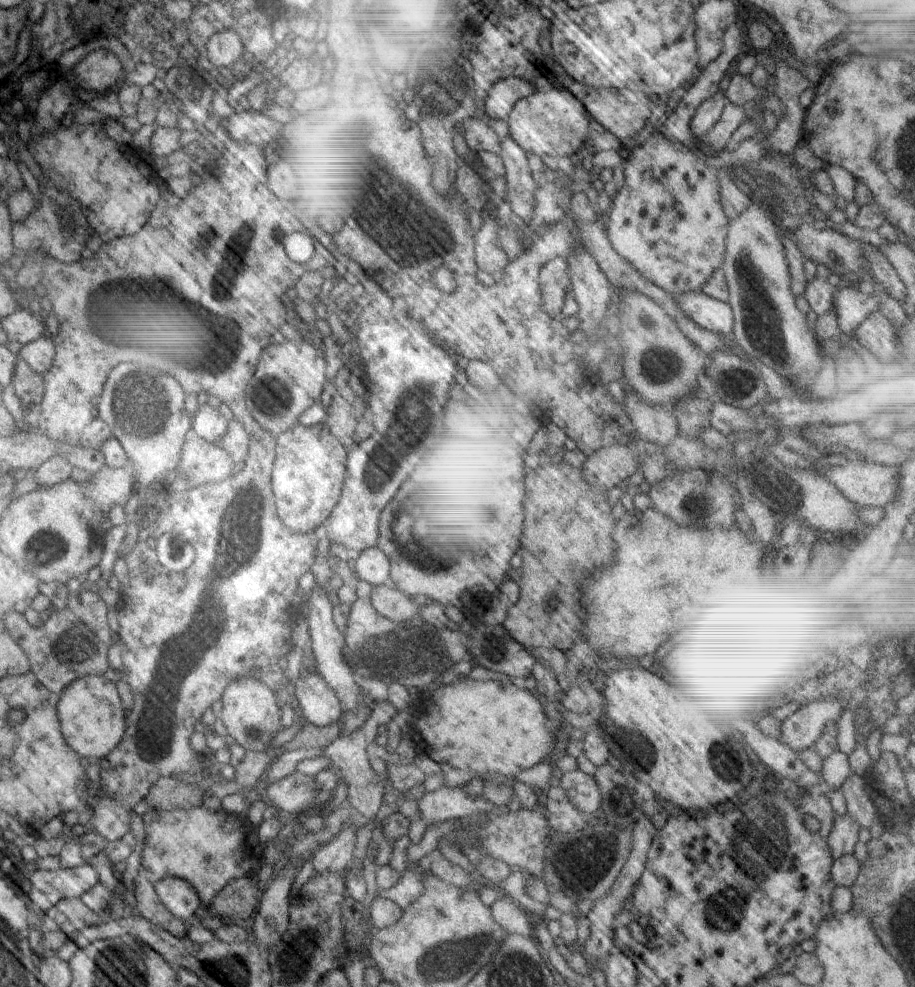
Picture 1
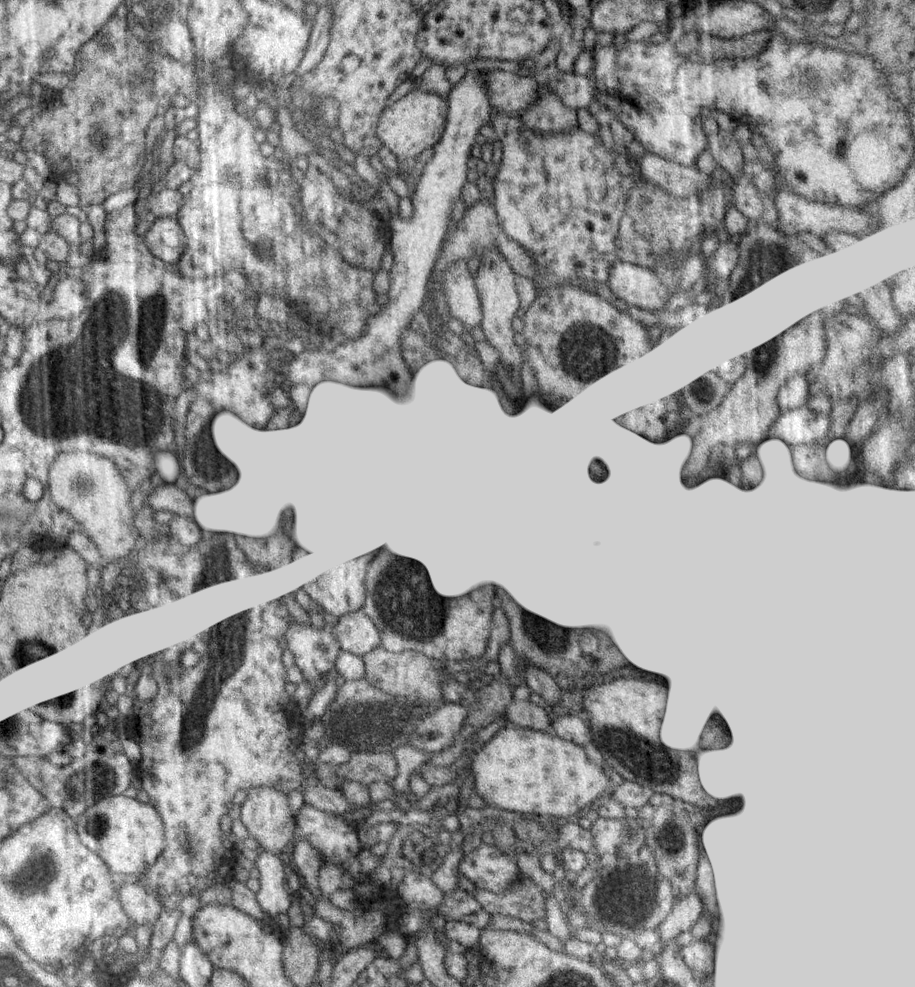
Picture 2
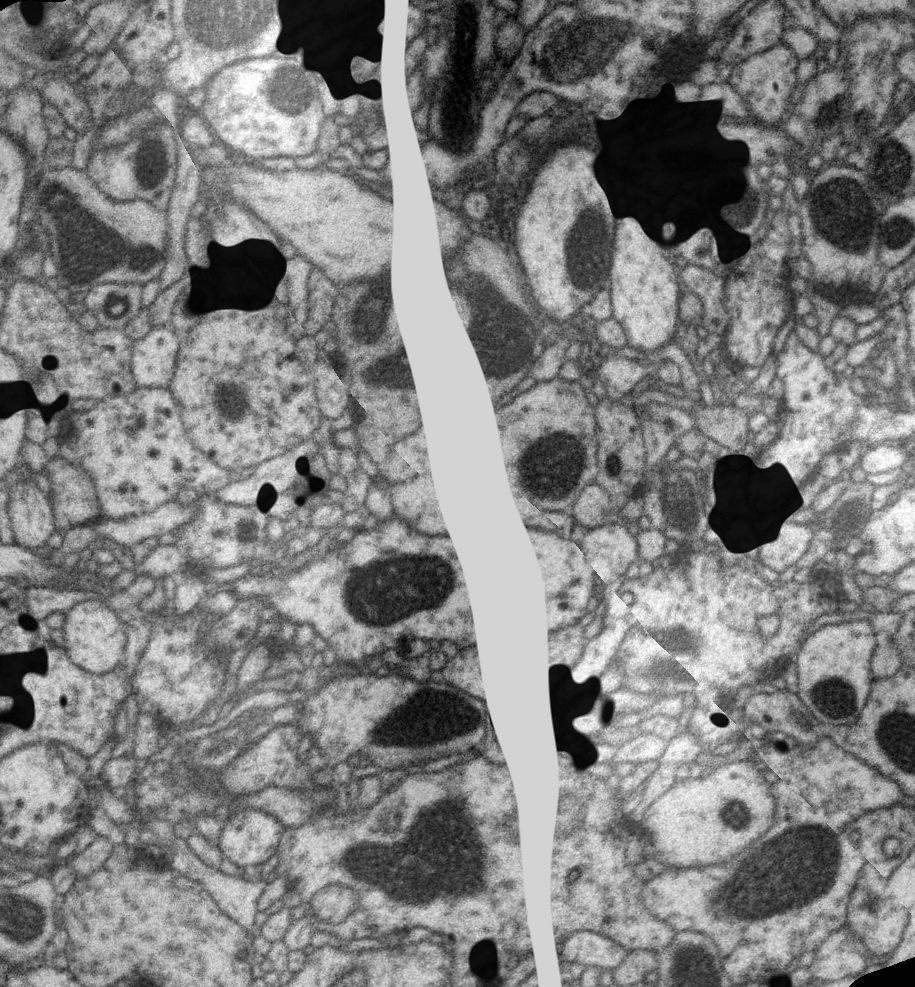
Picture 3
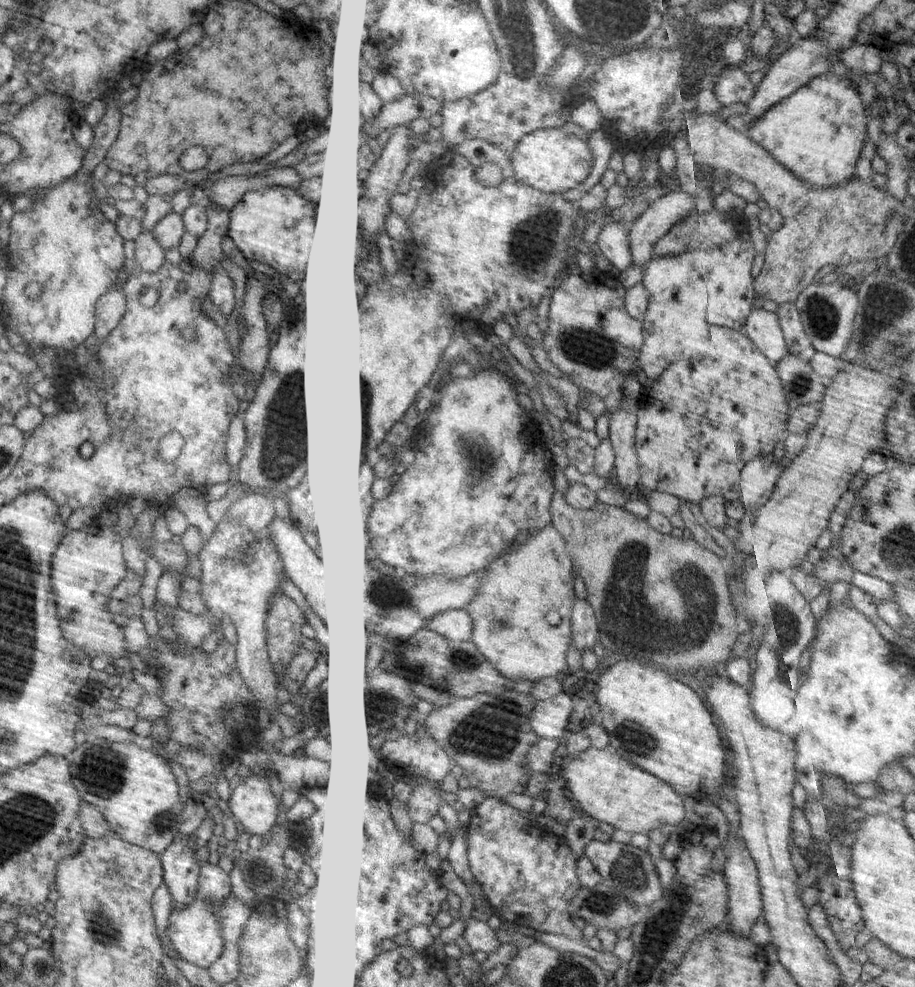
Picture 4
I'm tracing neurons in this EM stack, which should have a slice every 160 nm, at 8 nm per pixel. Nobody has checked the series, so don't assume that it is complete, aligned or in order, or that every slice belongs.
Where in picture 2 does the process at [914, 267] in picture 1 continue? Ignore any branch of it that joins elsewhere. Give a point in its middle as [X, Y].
[875, 293]

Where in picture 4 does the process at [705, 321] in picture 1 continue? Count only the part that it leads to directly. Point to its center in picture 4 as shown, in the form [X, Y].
[762, 327]

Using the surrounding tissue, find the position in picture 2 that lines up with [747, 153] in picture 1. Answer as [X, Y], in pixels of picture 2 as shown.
[616, 103]

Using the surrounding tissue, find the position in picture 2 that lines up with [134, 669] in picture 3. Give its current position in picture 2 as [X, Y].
[362, 155]

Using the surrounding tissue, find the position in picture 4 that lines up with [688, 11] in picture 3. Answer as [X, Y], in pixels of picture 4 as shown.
[830, 957]

